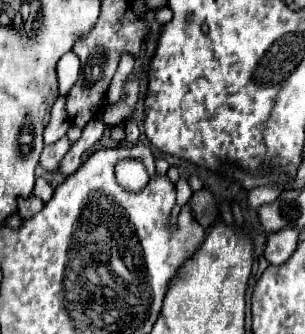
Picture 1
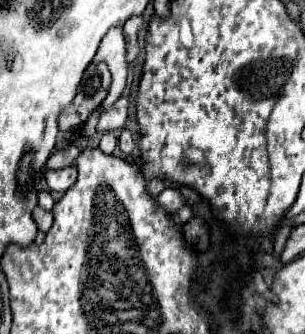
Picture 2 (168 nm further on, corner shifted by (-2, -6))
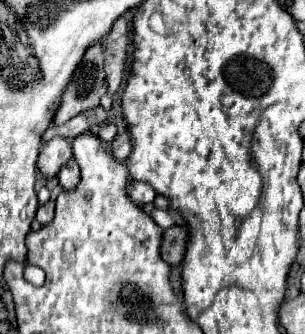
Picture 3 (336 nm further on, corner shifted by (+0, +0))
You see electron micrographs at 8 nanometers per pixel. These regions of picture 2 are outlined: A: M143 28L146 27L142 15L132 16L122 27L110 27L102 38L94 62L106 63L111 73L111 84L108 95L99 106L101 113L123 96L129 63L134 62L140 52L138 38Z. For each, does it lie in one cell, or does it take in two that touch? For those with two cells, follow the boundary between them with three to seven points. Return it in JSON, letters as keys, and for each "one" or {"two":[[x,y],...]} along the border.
{"A":{"two":[[122,27],[126,53],[125,59],[128,63]]}}

